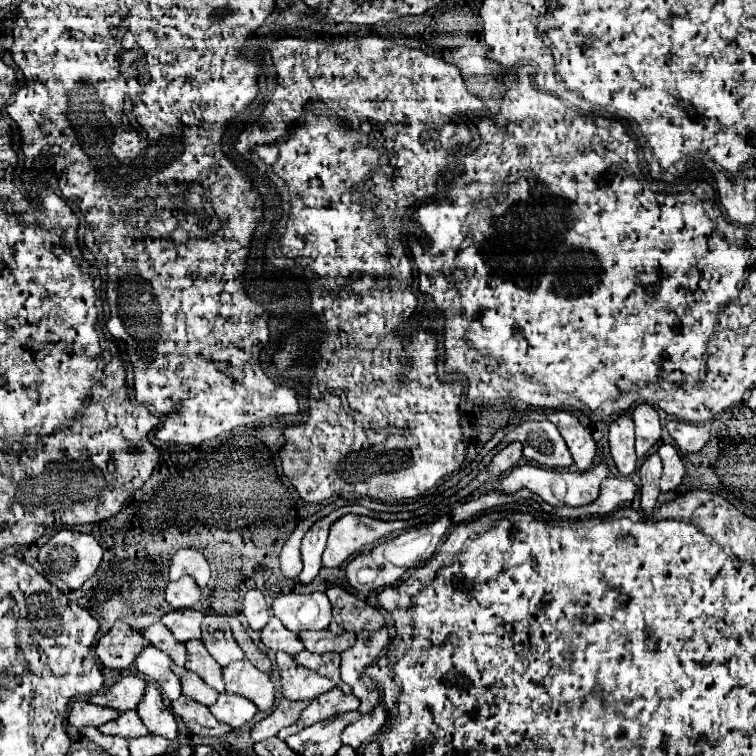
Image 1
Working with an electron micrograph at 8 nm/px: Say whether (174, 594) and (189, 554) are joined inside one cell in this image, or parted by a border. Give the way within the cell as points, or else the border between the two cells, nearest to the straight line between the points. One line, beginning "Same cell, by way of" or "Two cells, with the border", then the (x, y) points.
Two cells, with the border (168, 581), (175, 581), (187, 575), (191, 578), (194, 578), (195, 582), (197, 582), (197, 584), (202, 589)

